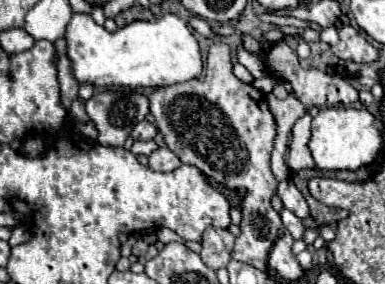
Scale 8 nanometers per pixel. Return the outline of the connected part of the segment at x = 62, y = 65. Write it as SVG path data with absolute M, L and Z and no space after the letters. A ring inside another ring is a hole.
M60 38L56 42L58 50L58 82L62 92L62 102L66 108L70 108L70 102L78 96L78 82L74 82L74 74L70 74L70 62L66 62L66 40Z

